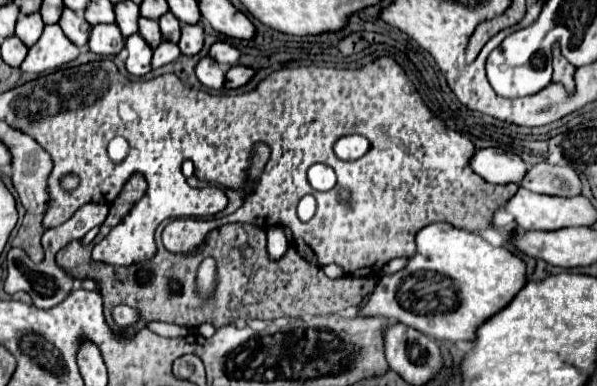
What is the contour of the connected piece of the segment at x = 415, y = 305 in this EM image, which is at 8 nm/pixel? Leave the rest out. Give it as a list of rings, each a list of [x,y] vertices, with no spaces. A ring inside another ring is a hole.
[[[432,223],[420,229],[416,233],[414,243],[416,243],[416,253],[406,259],[408,261],[406,267],[398,273],[380,279],[376,291],[372,293],[368,303],[360,309],[360,315],[394,319],[436,339],[472,341],[476,327],[494,313],[498,313],[498,309],[508,305],[508,301],[512,301],[518,289],[522,289],[526,283],[524,279],[526,265],[516,255],[512,255],[504,247],[492,247],[480,235],[456,229],[450,223]]]

